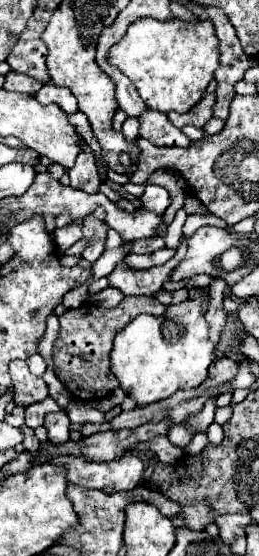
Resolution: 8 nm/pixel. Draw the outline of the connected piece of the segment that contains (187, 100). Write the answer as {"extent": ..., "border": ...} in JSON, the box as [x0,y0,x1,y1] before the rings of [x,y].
{"extent":[106,17,220,113],"border":[[[152,17],[134,21],[106,55],[108,63],[118,67],[134,83],[148,109],[160,113],[188,113],[214,79],[214,71],[220,65],[218,57],[218,39],[210,21],[156,21]]]}

